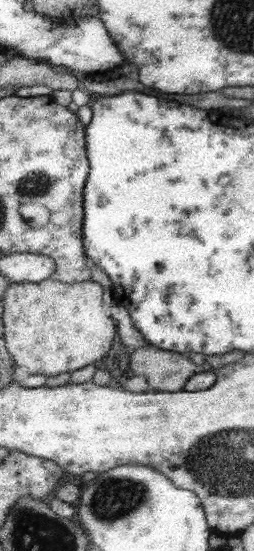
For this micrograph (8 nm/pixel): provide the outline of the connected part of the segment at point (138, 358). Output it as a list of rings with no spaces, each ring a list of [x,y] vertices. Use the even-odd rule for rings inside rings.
[[[151,345],[133,350],[131,369],[137,376],[145,376],[153,391],[184,391],[185,384],[199,373],[197,365],[187,354],[167,352]]]

